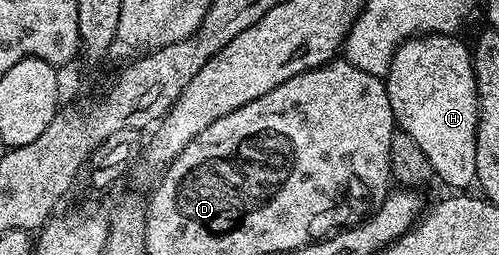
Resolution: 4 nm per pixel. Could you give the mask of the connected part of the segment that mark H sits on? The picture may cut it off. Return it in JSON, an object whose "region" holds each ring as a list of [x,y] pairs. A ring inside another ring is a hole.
{"region":[[[428,33],[425,35],[411,35],[403,41],[392,55],[390,69],[386,72],[385,82],[388,91],[388,103],[392,103],[392,115],[394,116],[397,128],[407,133],[419,145],[420,151],[428,159],[430,168],[435,178],[439,177],[446,185],[451,185],[451,190],[466,191],[469,185],[473,186],[476,181],[476,135],[478,134],[478,88],[476,87],[476,75],[474,74],[474,58],[469,44],[457,41],[457,36],[449,33]]]}

